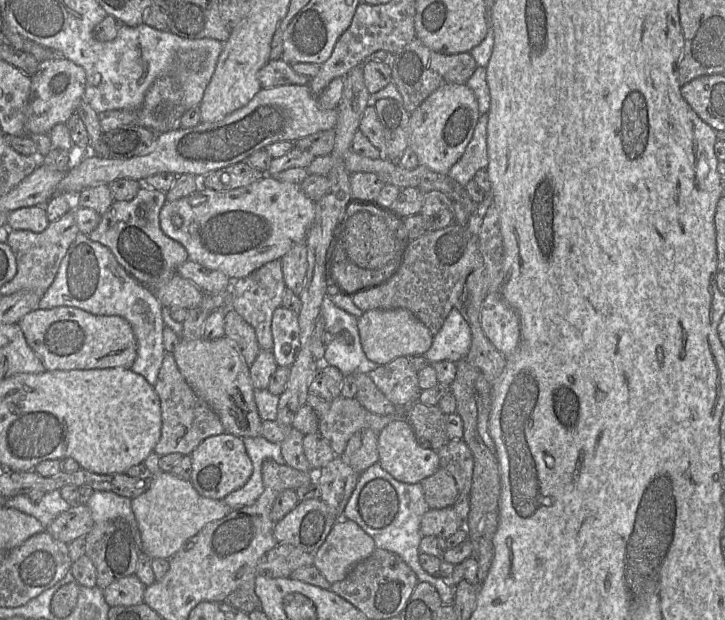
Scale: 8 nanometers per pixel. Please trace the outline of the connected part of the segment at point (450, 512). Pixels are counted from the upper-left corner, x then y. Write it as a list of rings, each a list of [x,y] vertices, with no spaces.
[[[454,508],[429,509],[420,524],[421,536],[438,536],[444,540],[451,537],[465,522],[457,515]]]

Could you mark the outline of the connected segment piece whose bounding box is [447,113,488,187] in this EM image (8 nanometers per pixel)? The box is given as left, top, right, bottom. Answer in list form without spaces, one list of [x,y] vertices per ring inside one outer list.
[[[488,113],[480,114],[471,140],[463,155],[450,168],[448,176],[461,186],[473,179],[478,170],[486,170],[488,164],[487,155],[487,124]]]

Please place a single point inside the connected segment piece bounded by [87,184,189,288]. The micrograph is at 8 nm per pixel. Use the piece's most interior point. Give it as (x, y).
(131, 229)

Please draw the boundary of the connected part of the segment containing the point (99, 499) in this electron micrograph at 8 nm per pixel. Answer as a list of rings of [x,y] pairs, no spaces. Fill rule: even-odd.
[[[94,490],[86,505],[89,507],[95,523],[115,518],[126,520],[132,529],[138,550],[141,550],[142,536],[132,510],[131,500],[115,492]]]

